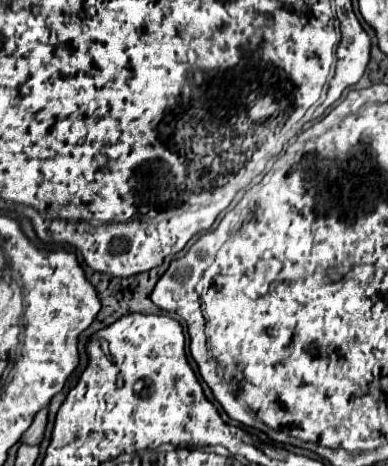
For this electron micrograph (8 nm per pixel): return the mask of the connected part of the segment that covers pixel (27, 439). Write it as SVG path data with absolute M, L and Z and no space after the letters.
M49 407L41 409L41 411L35 415L31 427L29 427L29 429L23 433L23 437L21 437L23 443L27 443L27 445L39 445L39 443L43 441L45 427L47 427L47 415L49 415Z

